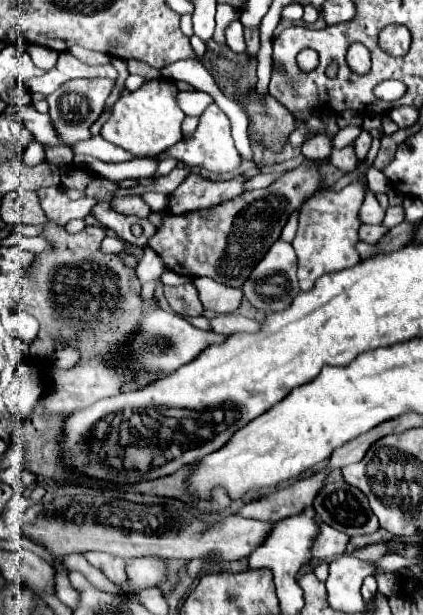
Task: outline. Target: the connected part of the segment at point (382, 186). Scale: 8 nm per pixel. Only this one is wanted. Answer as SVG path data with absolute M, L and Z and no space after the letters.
M370 167L368 173L366 173L366 181L368 181L368 187L372 193L386 193L390 183L386 183L386 175L382 175L382 171Z

